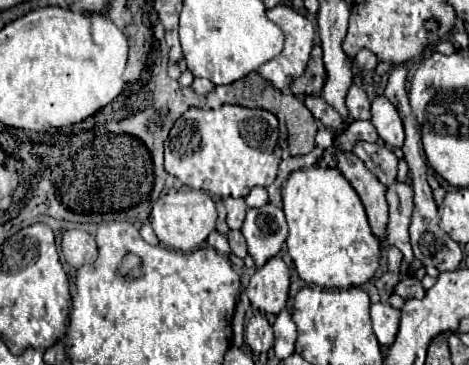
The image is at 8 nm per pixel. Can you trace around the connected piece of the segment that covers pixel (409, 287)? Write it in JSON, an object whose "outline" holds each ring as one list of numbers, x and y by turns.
{"outline":[[408,278,408,280,404,280,404,282,398,282,396,288,394,288,394,292,396,292,398,296,402,296,404,300,408,300,408,298,418,298,418,300,422,300,422,298,426,296,426,290,422,288,422,284,420,284,418,278]]}

